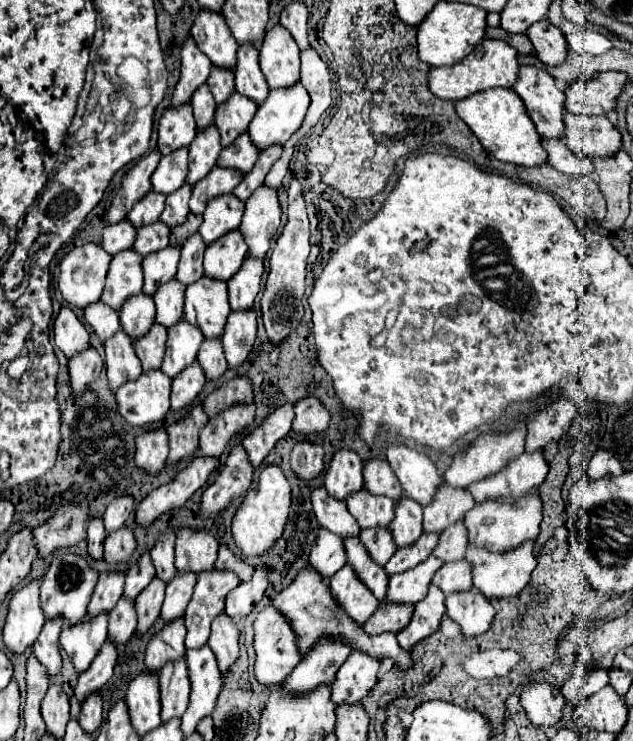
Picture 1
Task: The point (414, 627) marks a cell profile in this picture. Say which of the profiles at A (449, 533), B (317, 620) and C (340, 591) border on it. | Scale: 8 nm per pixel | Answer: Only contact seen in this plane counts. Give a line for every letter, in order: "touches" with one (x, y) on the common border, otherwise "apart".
A: apart
B: touches (399, 645)
C: apart

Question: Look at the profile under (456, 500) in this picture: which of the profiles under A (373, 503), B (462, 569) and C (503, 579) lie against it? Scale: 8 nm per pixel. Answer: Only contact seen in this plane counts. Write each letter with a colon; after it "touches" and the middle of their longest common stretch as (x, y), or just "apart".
A: apart
B: apart
C: apart

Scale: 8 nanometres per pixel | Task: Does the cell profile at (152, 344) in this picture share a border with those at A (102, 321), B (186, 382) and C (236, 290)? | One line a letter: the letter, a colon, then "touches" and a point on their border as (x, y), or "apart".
A: apart
B: apart
C: apart

